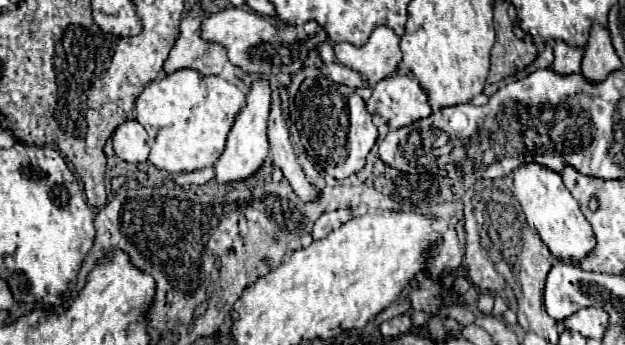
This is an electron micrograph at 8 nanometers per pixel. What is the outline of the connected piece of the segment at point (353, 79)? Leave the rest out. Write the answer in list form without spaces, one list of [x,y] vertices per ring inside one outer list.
[[[313,48],[309,50],[309,58],[311,58],[313,66],[315,66],[315,68],[319,68],[319,70],[323,72],[323,76],[325,76],[327,80],[335,82],[335,84],[345,84],[345,86],[349,86],[349,88],[367,86],[367,82],[361,78],[361,74],[357,74],[355,70],[345,68],[345,66],[341,66],[341,64],[335,64],[335,62],[325,64]]]

